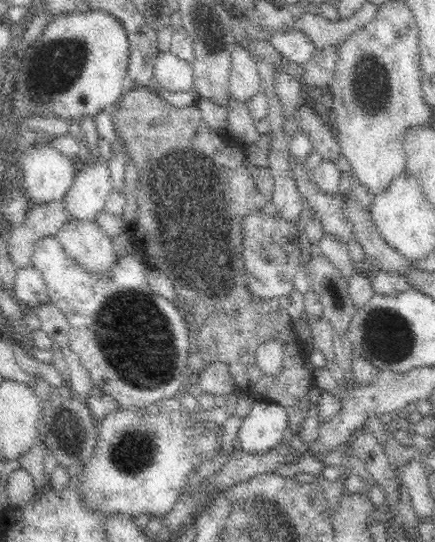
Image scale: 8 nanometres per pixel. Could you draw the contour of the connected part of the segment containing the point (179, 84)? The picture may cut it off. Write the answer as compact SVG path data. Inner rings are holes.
M170 50L158 55L148 87L160 86L170 92L192 92L193 65L186 63Z

